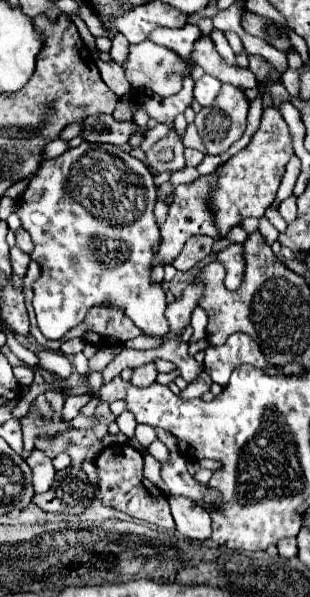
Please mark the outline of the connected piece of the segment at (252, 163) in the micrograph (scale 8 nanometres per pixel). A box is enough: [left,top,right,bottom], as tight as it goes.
[211,108,293,236]

